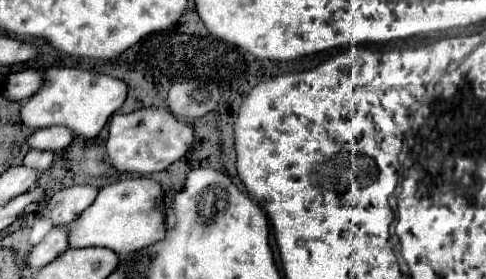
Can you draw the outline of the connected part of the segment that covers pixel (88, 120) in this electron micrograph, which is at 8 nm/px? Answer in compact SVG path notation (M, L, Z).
M50 67L44 71L42 87L22 103L20 121L30 131L62 125L70 129L76 137L94 139L104 129L108 119L122 107L126 93L128 87L120 79L108 75L94 75L76 67Z

